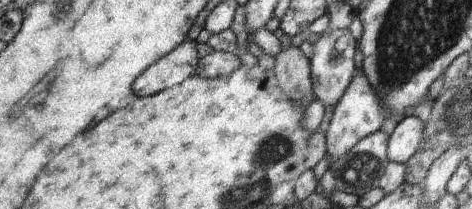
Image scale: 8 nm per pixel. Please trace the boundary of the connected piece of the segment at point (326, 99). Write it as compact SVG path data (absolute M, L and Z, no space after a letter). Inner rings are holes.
M333 26L331 29L327 27L319 34L319 39L311 45L313 55L308 59L310 66L309 80L314 99L319 100L323 107L335 105L345 91L345 87L349 85L355 70L353 56L356 47L357 43L346 26Z

